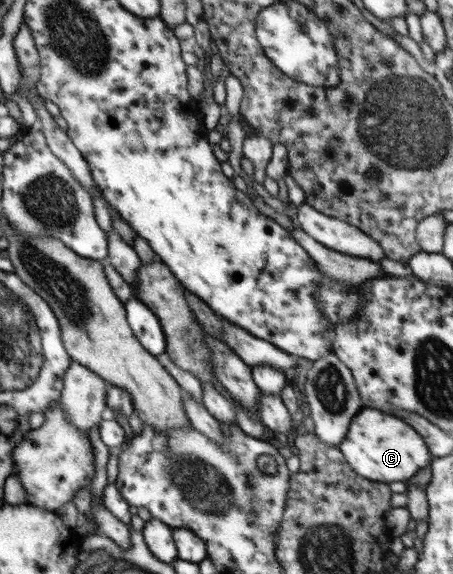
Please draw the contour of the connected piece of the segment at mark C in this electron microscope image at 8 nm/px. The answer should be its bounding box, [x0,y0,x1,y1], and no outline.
[338,409,434,485]

